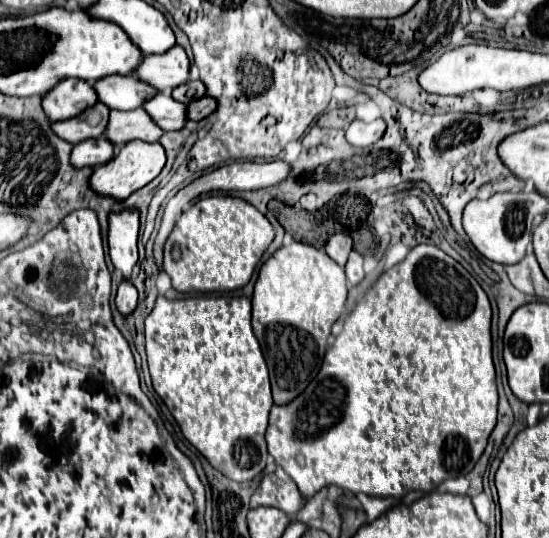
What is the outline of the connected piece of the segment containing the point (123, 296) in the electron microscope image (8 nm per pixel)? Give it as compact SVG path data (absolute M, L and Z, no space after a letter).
M123 281L119 285L117 297L115 297L115 305L117 305L117 311L123 317L129 317L135 311L135 307L137 307L137 289L133 287L131 281Z

